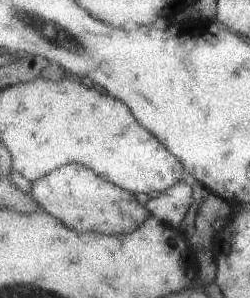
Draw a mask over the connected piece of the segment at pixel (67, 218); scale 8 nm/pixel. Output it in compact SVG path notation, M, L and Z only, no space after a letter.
M66 165L51 171L32 183L30 193L42 210L81 234L96 231L108 235L128 235L142 227L151 216L147 206L136 201L135 194L116 187L111 181L106 181L106 178L82 165Z

